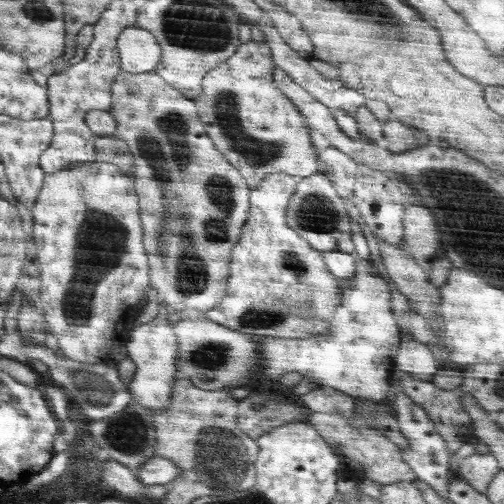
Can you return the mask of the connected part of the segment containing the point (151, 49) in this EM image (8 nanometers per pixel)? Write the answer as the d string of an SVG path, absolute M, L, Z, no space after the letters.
M140 26L130 27L119 38L123 70L138 74L156 71L163 61L158 37Z

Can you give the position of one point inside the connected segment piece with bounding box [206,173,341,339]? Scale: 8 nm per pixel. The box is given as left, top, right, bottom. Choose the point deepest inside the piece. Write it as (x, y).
(283, 265)

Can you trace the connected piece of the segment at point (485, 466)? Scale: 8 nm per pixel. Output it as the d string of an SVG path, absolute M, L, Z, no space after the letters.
M489 456L464 458L458 464L458 467L458 475L470 483L474 490L482 494L485 494L485 490L493 481L494 475L501 470L497 465L497 461Z

